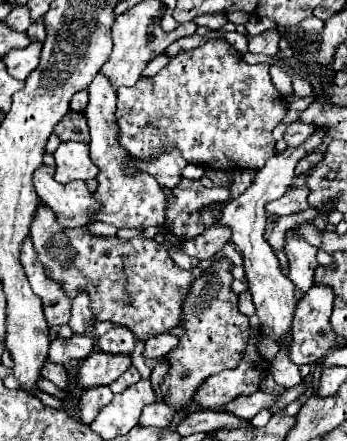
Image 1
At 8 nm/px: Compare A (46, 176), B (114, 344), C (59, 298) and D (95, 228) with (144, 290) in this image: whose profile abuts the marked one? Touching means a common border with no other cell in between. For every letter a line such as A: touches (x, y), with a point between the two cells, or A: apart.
A: touches (56, 220)
B: touches (126, 327)
C: touches (46, 272)
D: touches (97, 236)

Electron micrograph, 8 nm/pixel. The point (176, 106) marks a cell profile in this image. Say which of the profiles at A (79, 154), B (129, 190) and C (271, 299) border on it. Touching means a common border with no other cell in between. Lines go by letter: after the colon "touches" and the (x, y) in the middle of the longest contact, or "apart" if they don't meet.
A: apart
B: touches (118, 124)
C: touches (265, 162)

